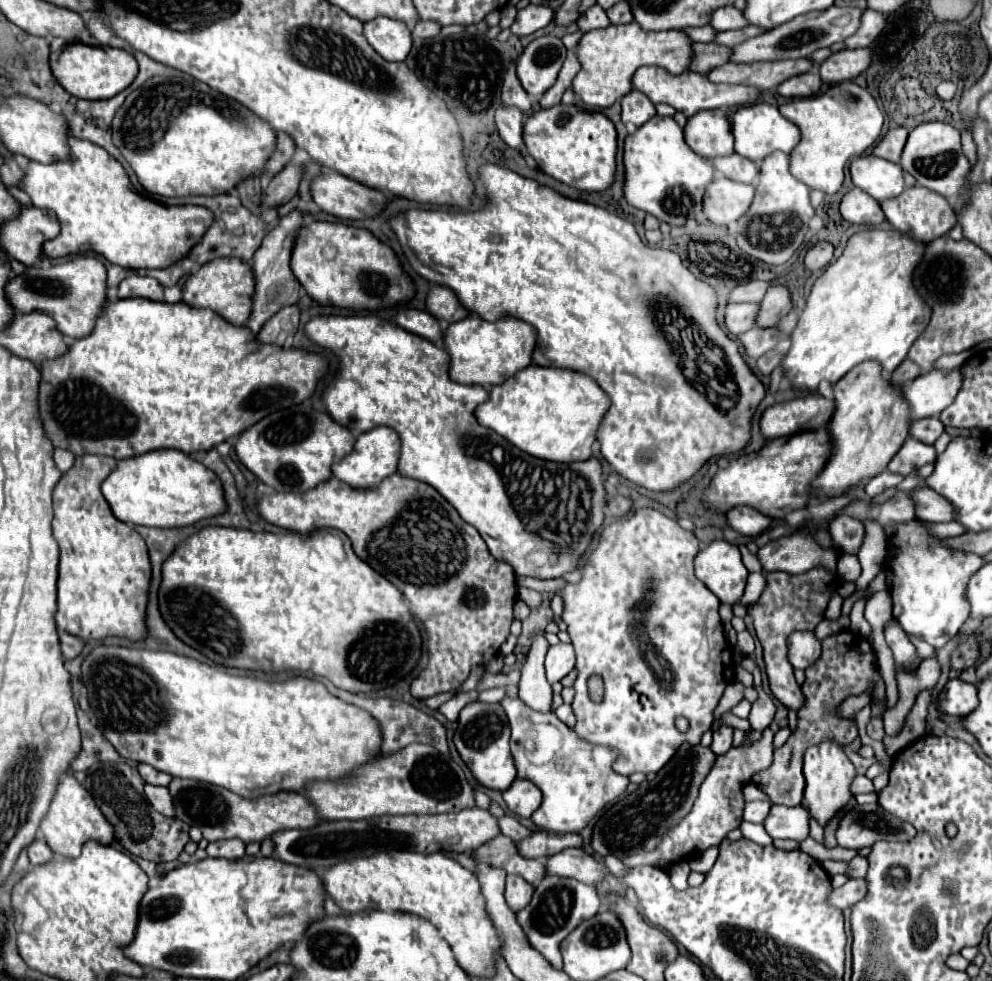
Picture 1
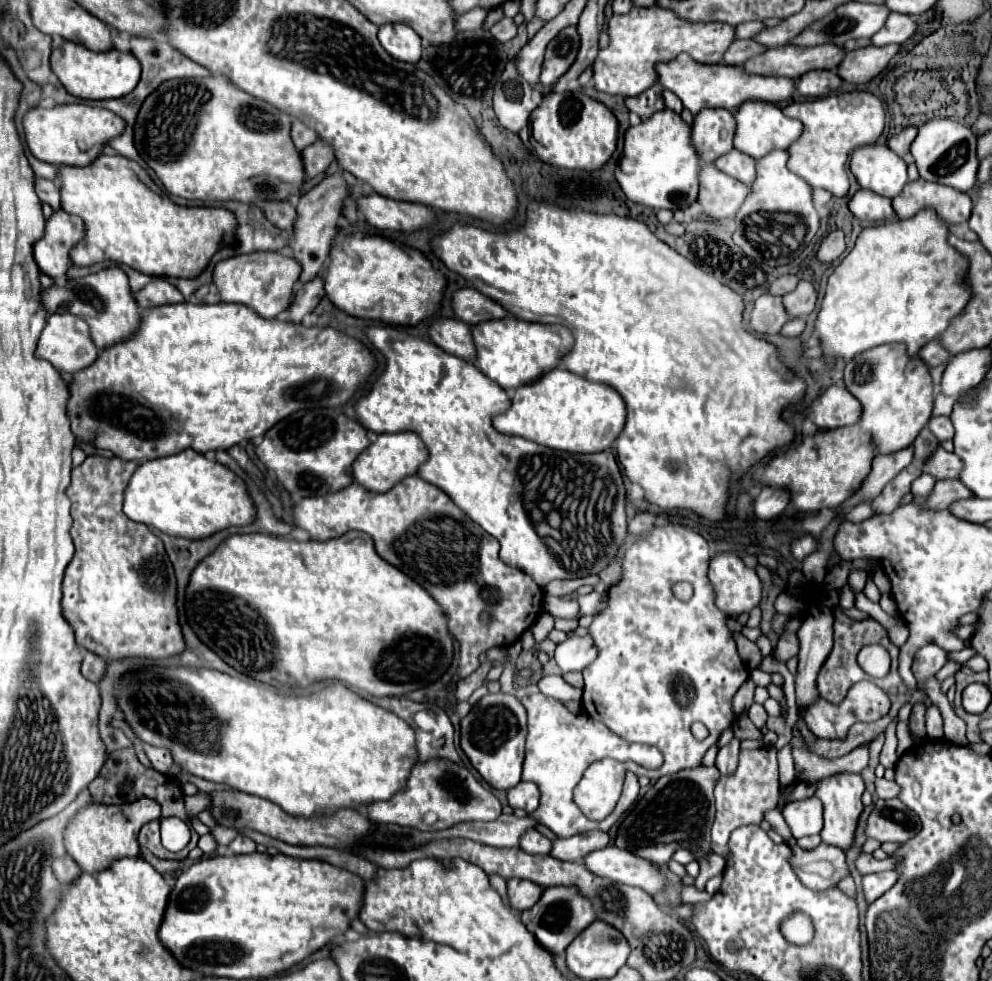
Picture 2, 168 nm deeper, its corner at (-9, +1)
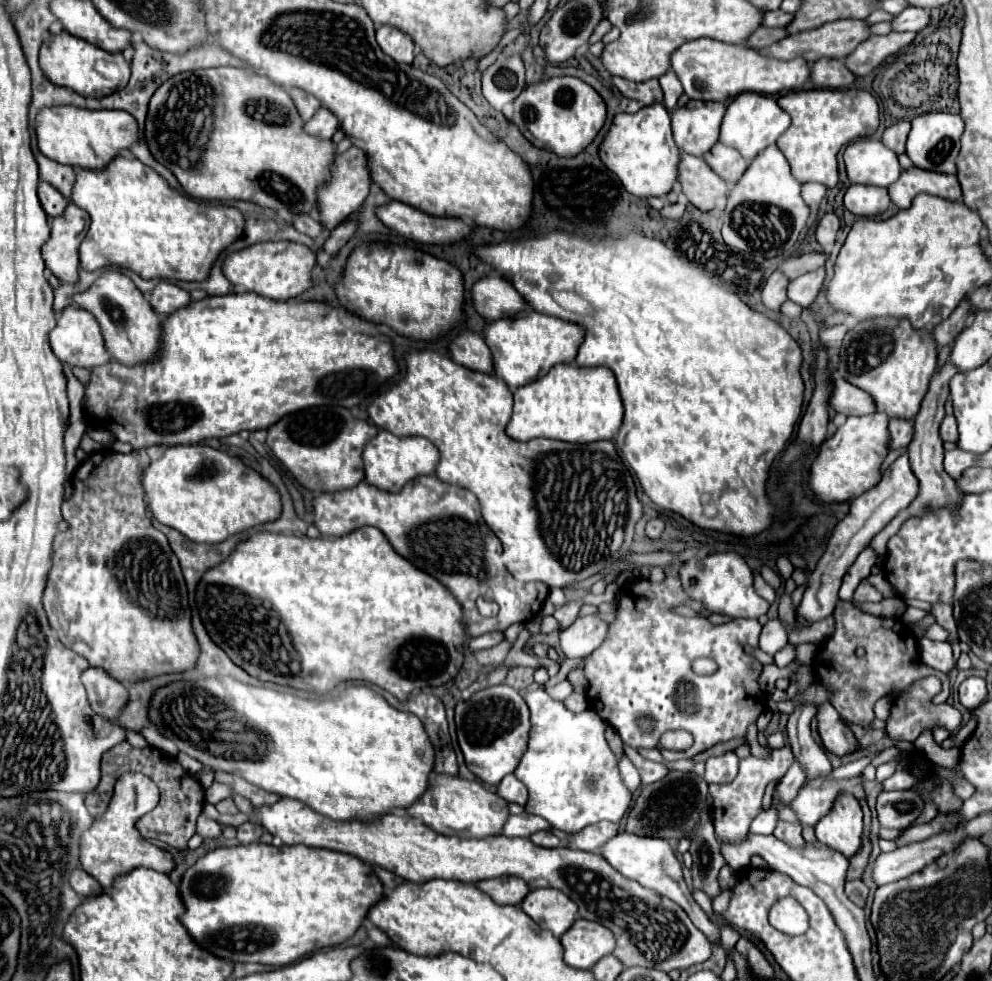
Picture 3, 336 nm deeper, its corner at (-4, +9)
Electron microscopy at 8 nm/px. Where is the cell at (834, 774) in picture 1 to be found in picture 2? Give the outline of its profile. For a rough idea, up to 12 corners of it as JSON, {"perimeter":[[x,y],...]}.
{"perimeter":[[860,774],[820,780],[826,844],[852,848],[864,810]]}

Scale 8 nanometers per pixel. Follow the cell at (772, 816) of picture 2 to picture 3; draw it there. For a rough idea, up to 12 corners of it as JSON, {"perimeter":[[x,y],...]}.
{"perimeter":[[777,822],[773,832],[787,844],[803,844],[801,824]]}

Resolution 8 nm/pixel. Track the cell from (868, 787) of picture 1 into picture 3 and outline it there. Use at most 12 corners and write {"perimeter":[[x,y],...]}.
{"perimeter":[[901,770],[883,782],[883,790],[909,790],[911,776]]}

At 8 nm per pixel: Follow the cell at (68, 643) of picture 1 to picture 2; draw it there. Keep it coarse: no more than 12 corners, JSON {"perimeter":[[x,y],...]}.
{"perimeter":[[86,652],[82,676],[98,684],[106,674],[106,662]]}

